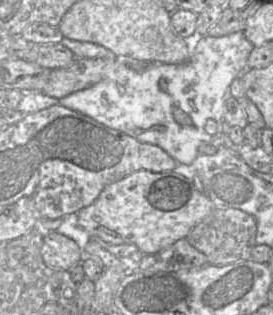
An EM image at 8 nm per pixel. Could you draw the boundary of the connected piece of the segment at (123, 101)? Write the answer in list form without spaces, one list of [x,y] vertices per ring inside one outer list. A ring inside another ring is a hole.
[[[241,31],[221,37],[205,35],[199,40],[189,59],[183,63],[148,64],[144,70],[121,65],[113,75],[60,99],[50,97],[42,91],[25,92],[17,109],[30,114],[53,105],[61,105],[142,143],[159,146],[178,164],[191,165],[202,144],[209,144],[224,134],[224,102],[227,97],[231,97],[229,87],[248,68],[248,58],[253,48]],[[177,110],[186,113],[192,123],[177,123],[174,119],[174,112]],[[208,120],[214,120],[217,124],[214,135],[205,131]]]

